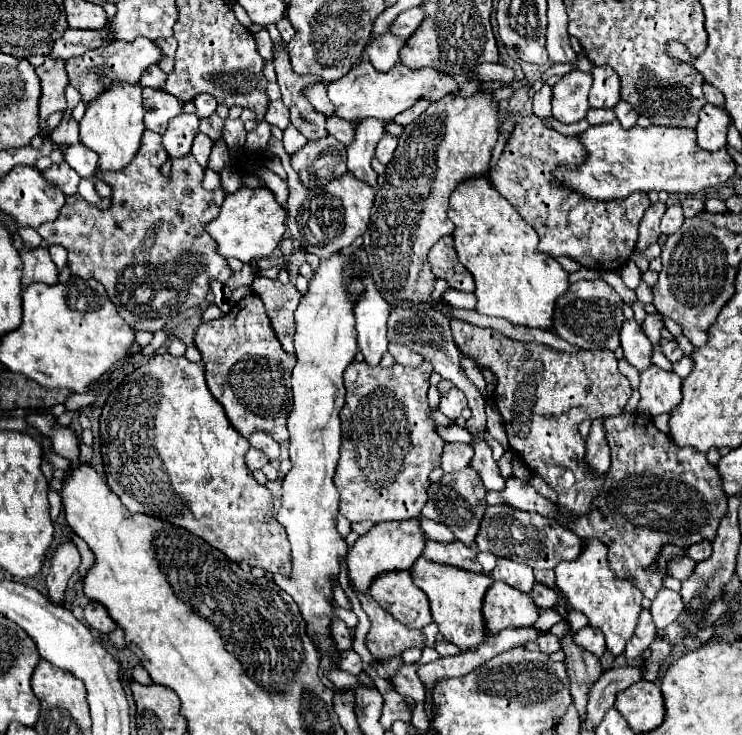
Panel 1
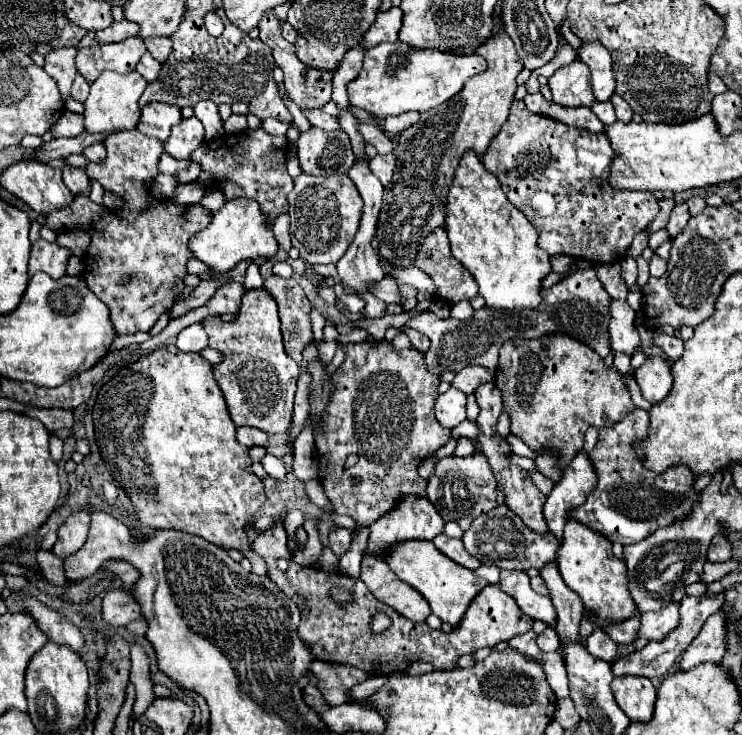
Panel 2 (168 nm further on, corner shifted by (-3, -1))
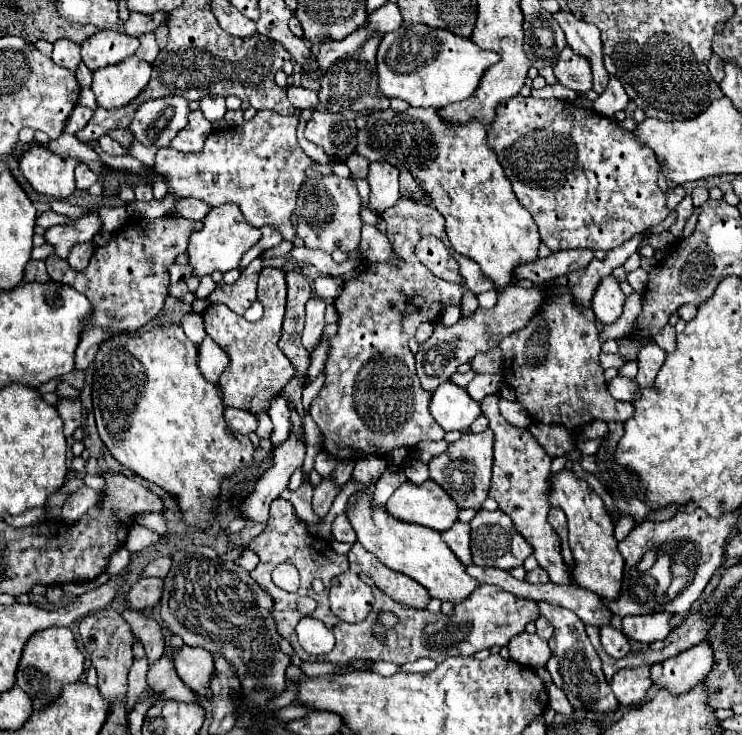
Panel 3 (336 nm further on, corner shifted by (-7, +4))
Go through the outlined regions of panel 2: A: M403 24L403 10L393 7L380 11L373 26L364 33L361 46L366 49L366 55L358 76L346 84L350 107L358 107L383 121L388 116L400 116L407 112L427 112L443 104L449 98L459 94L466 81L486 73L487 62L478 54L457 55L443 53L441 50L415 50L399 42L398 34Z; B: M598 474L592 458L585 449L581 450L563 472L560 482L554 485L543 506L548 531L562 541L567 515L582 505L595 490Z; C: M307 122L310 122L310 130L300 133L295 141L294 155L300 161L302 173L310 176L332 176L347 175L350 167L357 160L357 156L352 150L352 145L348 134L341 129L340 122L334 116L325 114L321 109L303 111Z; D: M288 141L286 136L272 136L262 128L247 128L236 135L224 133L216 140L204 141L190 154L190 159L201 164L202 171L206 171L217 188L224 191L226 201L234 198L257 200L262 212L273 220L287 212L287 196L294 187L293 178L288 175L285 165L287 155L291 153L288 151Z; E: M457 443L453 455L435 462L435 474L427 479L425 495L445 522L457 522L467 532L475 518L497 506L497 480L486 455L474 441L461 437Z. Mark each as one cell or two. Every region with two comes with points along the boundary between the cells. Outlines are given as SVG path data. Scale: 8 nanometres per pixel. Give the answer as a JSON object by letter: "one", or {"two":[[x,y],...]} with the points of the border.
{"A":{"two":[[398,41],[381,42],[366,51]]},"B":"one","C":{"two":[[311,127],[320,127],[329,131],[340,129]]},"D":"one","E":{"two":[[478,450],[466,457],[452,455]]}}

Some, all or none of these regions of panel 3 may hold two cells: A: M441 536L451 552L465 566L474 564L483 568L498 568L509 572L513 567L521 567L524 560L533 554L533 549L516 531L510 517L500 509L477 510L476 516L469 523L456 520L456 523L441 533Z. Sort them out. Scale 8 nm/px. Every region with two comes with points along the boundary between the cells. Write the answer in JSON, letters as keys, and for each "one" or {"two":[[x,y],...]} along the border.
{"A":{"two":[[469,523],[469,551],[470,560],[473,563]]}}

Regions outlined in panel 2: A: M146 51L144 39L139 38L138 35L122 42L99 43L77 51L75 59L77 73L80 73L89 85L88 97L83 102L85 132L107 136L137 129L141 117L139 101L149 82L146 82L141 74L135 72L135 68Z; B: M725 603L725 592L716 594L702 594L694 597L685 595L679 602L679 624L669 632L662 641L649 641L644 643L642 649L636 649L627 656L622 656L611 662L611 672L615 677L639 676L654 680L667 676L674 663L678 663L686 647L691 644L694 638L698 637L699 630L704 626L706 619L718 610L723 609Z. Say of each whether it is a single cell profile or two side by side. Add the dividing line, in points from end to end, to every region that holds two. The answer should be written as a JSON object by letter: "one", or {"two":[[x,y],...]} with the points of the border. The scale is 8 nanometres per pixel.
{"A":{"two":[[134,71],[122,74],[113,70],[105,70],[89,85]]},"B":"one"}

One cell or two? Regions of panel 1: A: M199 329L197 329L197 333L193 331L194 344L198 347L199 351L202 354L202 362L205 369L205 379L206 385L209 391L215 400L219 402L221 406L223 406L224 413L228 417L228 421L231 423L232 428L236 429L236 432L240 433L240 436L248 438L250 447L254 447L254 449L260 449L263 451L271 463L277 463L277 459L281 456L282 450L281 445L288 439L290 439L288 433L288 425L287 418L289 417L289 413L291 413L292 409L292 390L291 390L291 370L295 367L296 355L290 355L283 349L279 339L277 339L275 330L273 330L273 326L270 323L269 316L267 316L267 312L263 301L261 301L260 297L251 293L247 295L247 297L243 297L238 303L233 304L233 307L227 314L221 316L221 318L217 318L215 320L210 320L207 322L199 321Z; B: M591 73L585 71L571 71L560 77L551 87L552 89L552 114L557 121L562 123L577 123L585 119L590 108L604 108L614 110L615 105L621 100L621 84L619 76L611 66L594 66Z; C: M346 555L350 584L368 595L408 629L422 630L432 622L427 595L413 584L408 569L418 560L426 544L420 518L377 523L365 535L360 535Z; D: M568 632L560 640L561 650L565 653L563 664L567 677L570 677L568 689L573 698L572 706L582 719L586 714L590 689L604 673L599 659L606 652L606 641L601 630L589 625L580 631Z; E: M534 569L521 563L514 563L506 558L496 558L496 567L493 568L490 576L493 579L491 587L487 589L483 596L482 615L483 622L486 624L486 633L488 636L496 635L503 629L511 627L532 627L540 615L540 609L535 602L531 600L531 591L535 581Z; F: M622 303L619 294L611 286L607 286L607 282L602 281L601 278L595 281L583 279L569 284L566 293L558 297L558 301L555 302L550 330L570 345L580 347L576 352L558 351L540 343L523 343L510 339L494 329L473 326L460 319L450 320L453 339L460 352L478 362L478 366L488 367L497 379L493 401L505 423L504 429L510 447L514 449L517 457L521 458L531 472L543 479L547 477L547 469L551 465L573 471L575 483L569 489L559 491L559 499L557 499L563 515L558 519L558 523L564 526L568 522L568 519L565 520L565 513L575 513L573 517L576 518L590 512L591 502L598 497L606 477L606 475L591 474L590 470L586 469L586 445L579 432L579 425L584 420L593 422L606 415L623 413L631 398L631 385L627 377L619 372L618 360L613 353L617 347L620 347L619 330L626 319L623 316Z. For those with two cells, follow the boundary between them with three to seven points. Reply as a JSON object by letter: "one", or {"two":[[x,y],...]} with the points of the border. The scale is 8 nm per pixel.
{"A":{"two":[[247,437],[255,431],[262,431],[266,432],[280,445]]},"B":{"two":[[591,72],[592,83],[587,97],[590,107]]},"C":{"two":[[407,570],[383,572],[373,580],[368,592]]},"D":{"two":[[574,632],[572,639],[582,648],[593,652],[599,658]]},"E":{"two":[[494,582],[496,580],[503,580],[518,590],[529,594]]},"F":{"two":[[580,350],[608,349],[612,351]]}}

